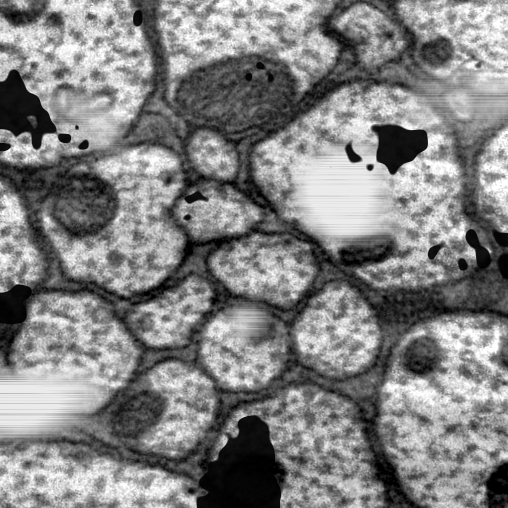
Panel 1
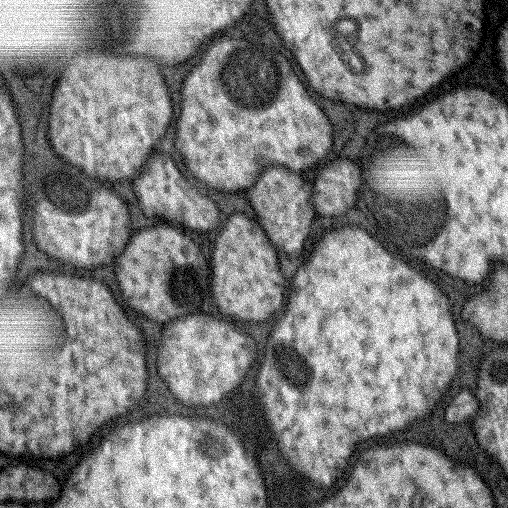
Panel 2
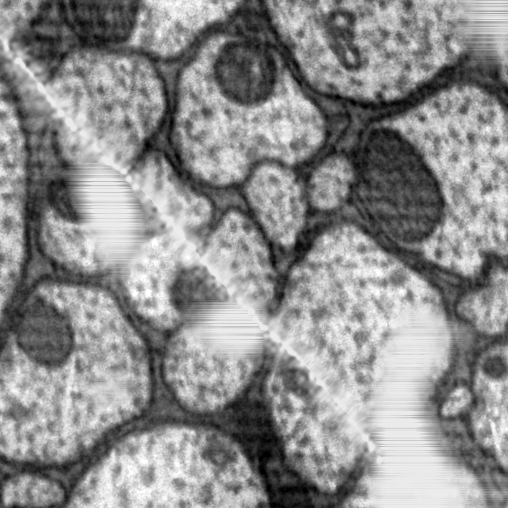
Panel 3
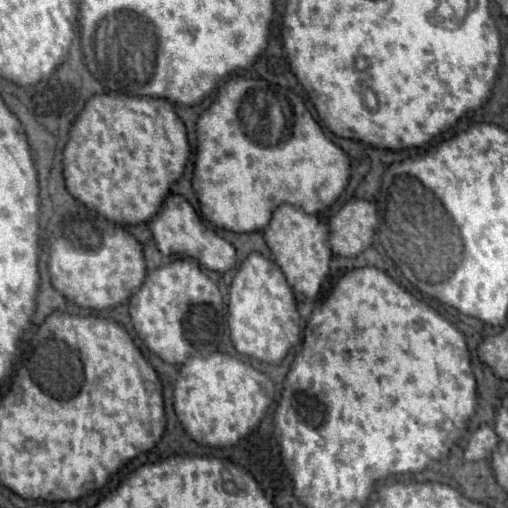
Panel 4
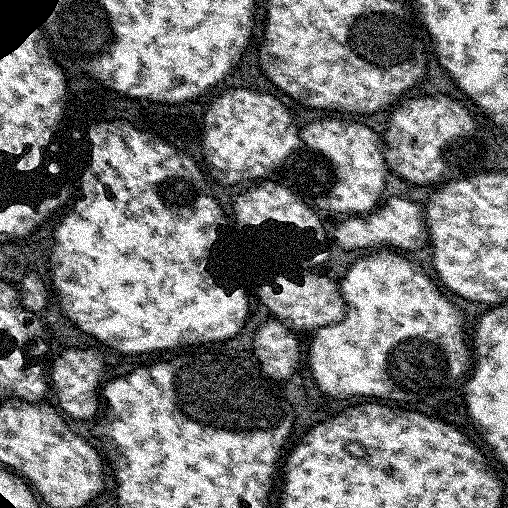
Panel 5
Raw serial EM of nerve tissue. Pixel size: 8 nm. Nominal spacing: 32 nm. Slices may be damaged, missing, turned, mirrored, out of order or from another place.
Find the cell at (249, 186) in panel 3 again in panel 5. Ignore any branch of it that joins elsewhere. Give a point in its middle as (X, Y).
(303, 301)

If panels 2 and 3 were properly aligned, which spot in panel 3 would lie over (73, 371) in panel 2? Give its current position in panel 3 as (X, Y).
(79, 377)

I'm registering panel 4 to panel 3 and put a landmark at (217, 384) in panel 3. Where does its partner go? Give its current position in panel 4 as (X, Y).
(229, 416)

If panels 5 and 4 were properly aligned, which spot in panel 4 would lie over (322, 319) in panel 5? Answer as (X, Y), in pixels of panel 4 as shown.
(299, 218)

